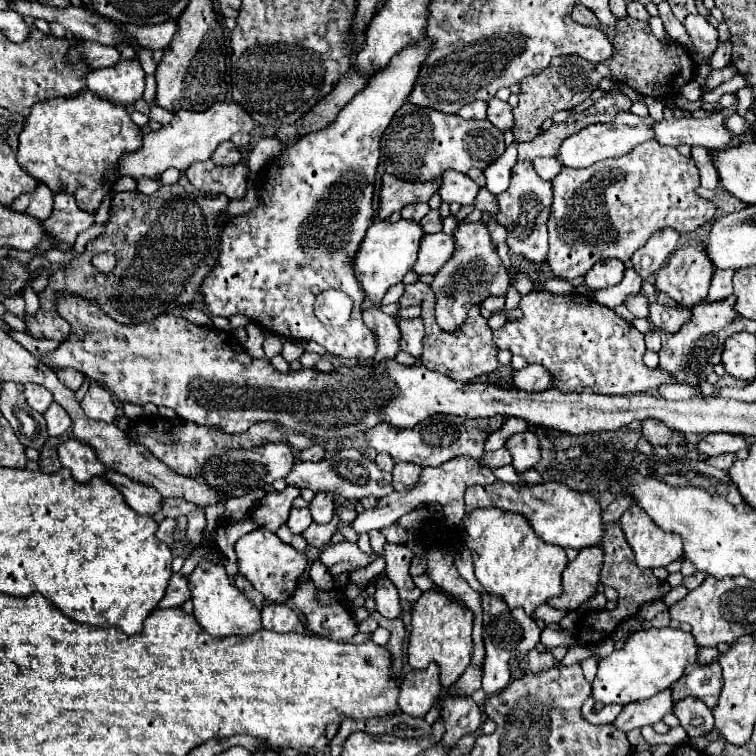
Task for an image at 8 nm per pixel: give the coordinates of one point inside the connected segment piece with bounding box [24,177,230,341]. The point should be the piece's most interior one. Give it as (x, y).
(162, 242)

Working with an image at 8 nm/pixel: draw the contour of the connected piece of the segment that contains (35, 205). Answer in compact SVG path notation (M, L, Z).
M38 183L38 187L32 193L20 195L12 203L12 209L22 211L22 213L30 213L36 219L44 221L44 219L48 219L48 215L54 209L54 193L44 183Z

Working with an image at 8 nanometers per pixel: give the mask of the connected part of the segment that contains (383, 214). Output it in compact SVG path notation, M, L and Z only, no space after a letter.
M382 177L382 191L376 209L374 221L388 219L394 211L400 211L406 205L428 201L440 187L440 181L426 181L412 185L410 181L396 181L396 177Z

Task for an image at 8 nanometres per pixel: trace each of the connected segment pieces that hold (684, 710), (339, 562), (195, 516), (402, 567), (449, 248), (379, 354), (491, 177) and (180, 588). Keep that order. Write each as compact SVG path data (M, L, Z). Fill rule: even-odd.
M686 697L686 699L678 701L678 703L674 705L674 715L680 719L680 725L686 729L688 737L698 737L698 735L702 735L704 731L710 731L710 729L714 727L710 707L708 707L704 701L696 699L696 697ZM694 717L702 717L704 721L694 727L694 725L692 725L692 719L694 719Z
M347 541L326 545L320 553L320 561L328 567L332 577L338 577L342 571L352 571L356 567L370 565L370 561L366 561L366 553L362 553L358 545Z
M194 509L192 513L186 515L188 517L188 540L194 547L199 547L203 542L202 531L206 527L206 517L204 517L204 509Z
M396 543L384 545L386 577L396 585L402 601L416 601L422 595L422 591L412 583L412 577L408 573L412 557L414 553L406 545L396 545Z
M446 233L424 235L422 243L420 243L418 259L416 259L412 271L418 275L424 275L424 273L434 275L436 269L440 269L444 265L444 261L448 261L452 257L452 253L454 253L452 235L446 235Z
M368 307L362 311L364 323L366 327L374 333L376 337L376 355L374 361L380 363L388 357L394 357L396 351L400 351L398 341L400 341L400 329L398 329L398 321L390 315L384 315L380 311L380 307Z
M514 141L508 151L498 157L498 161L494 161L492 165L488 165L484 169L484 175L486 175L486 189L492 193L492 195L500 195L508 189L510 185L510 175L512 175L512 167L516 165L516 149L518 149L518 143Z
M178 573L172 575L166 595L162 597L162 601L158 603L160 609L168 609L168 607L180 607L184 601L190 599L190 589L186 583L186 577L180 577Z

